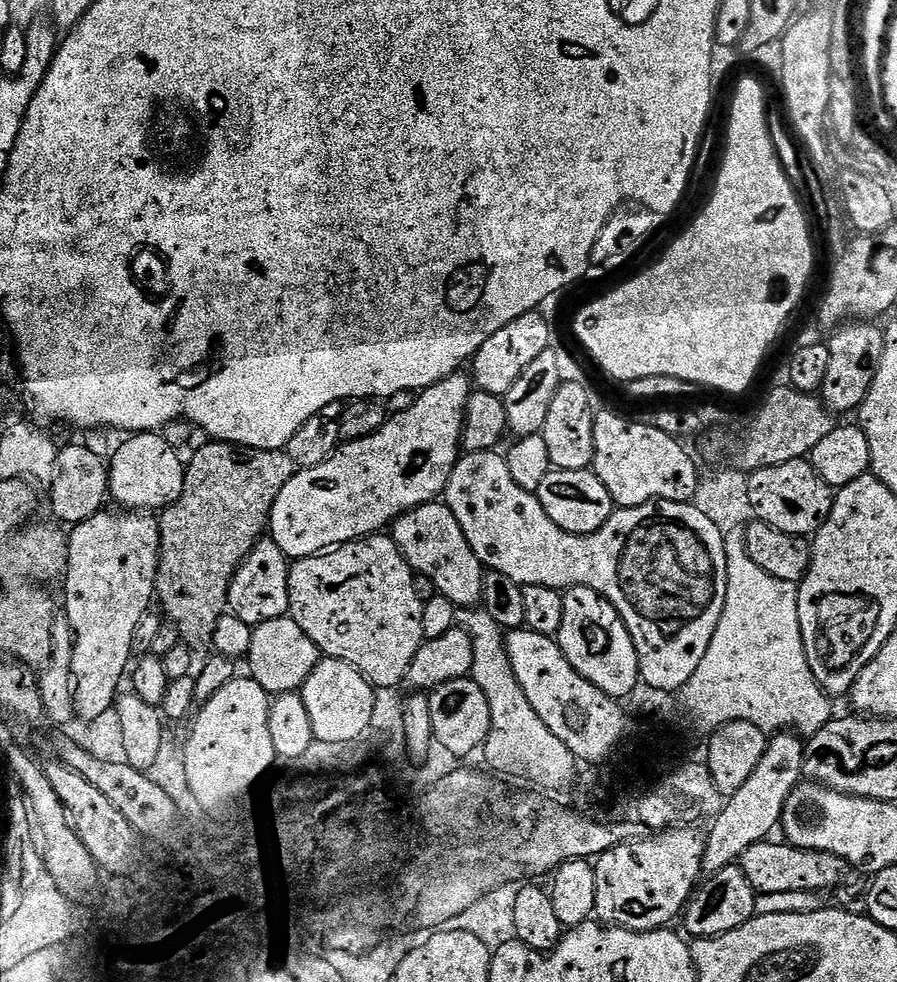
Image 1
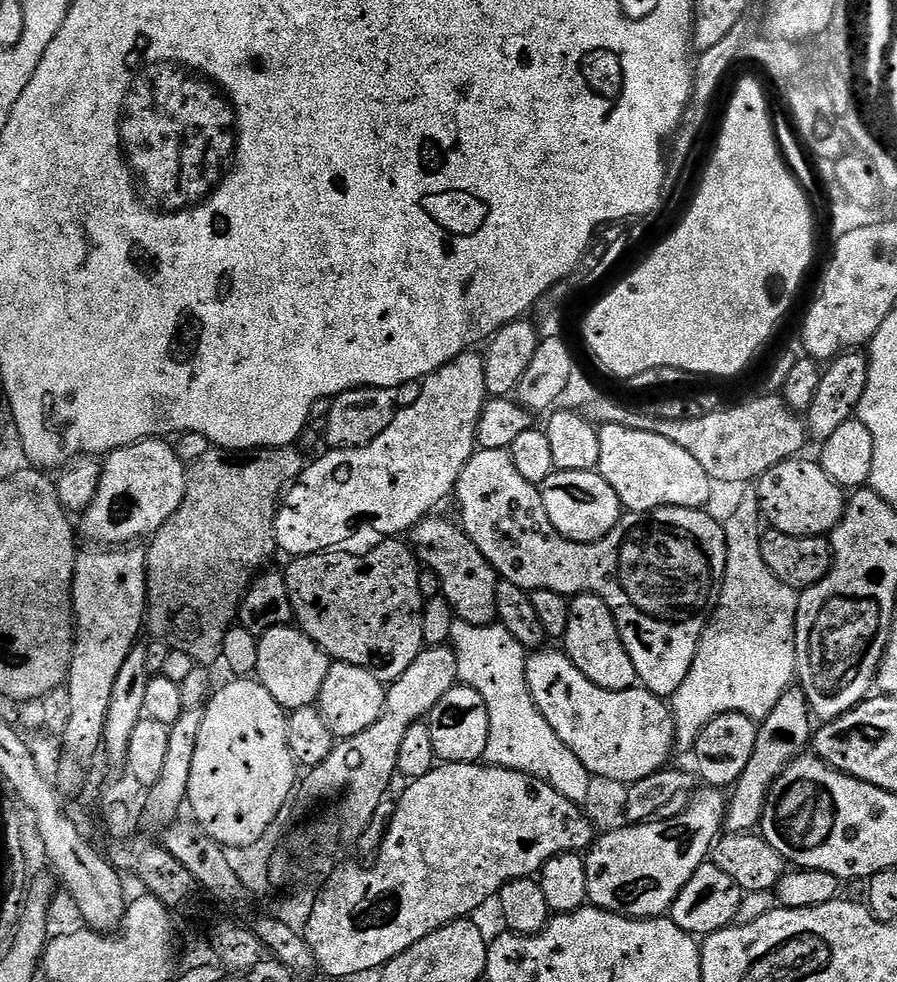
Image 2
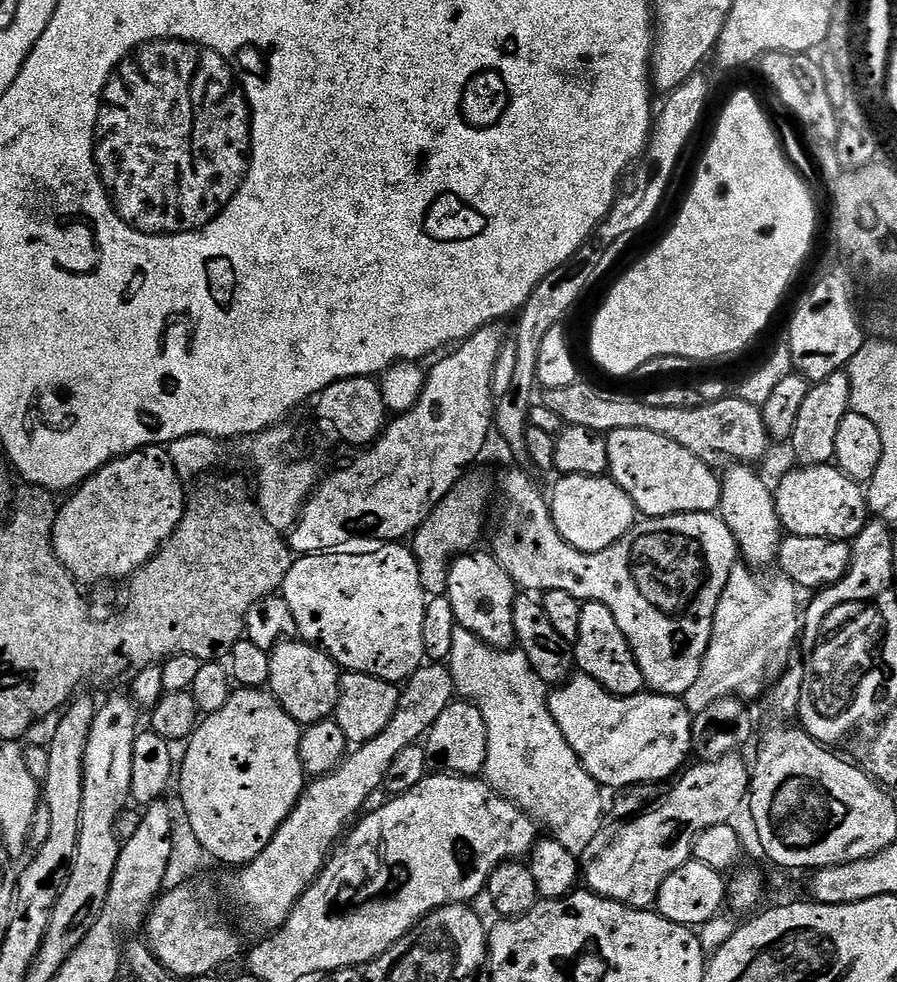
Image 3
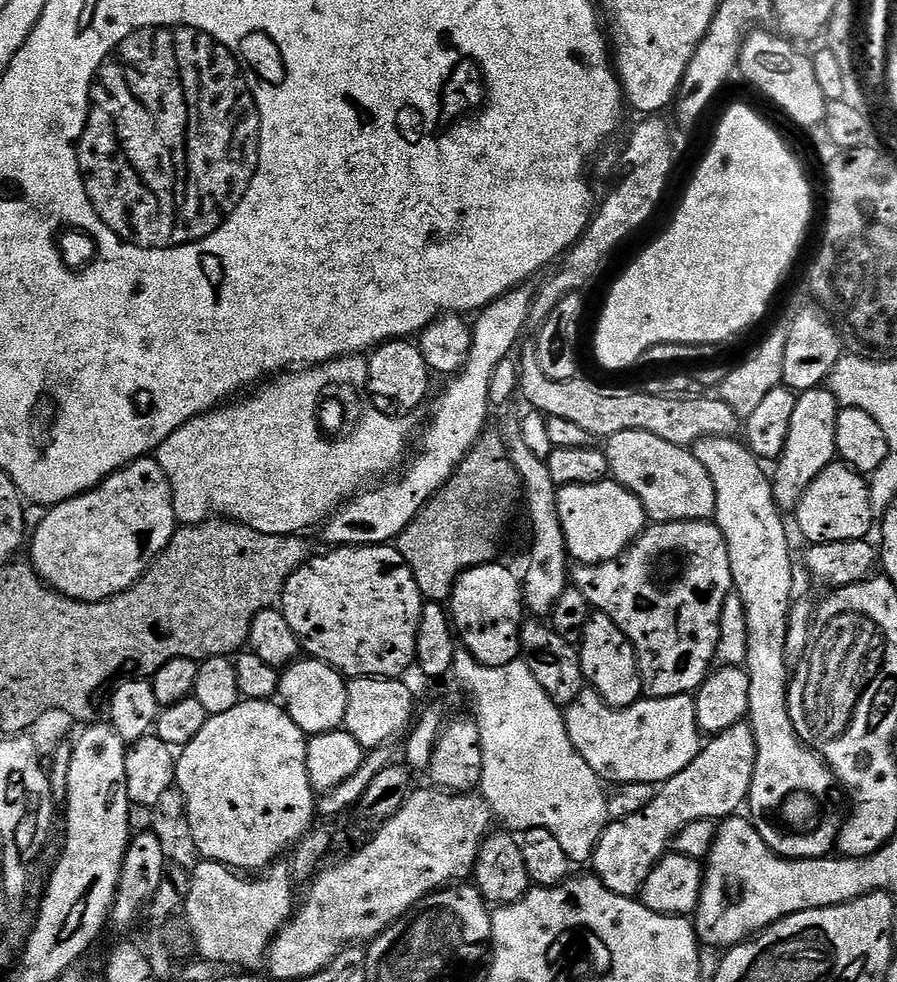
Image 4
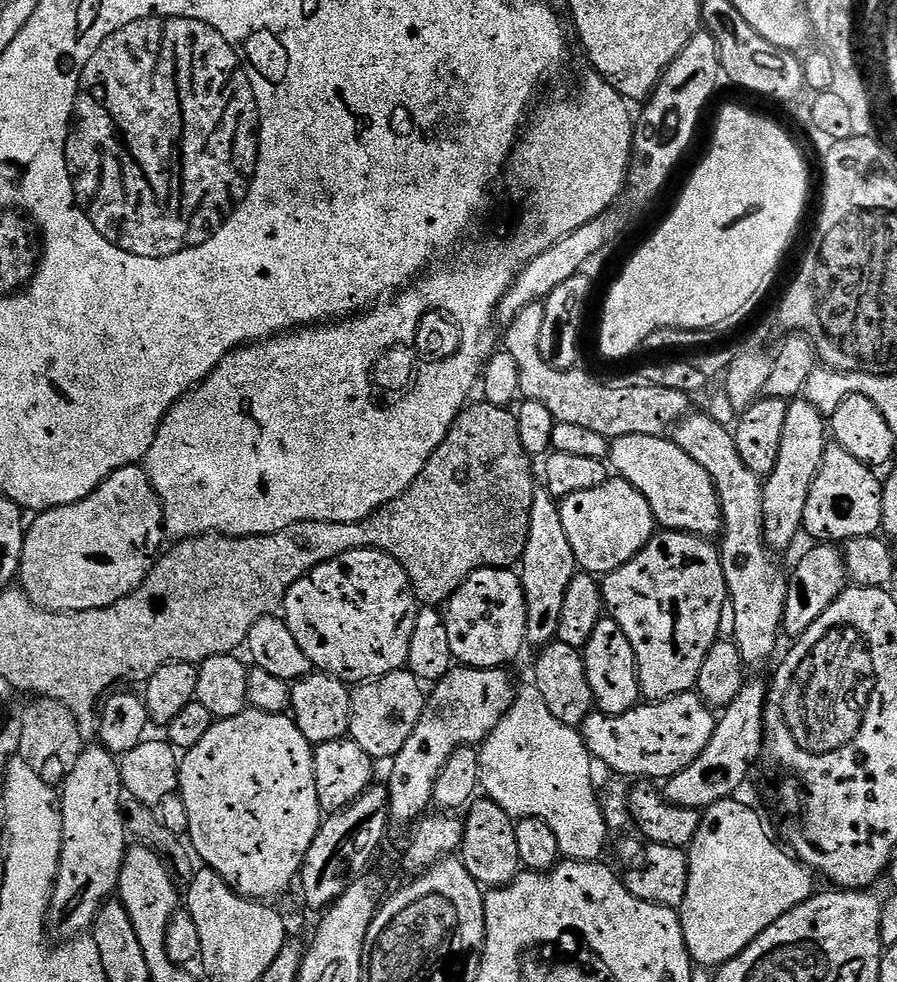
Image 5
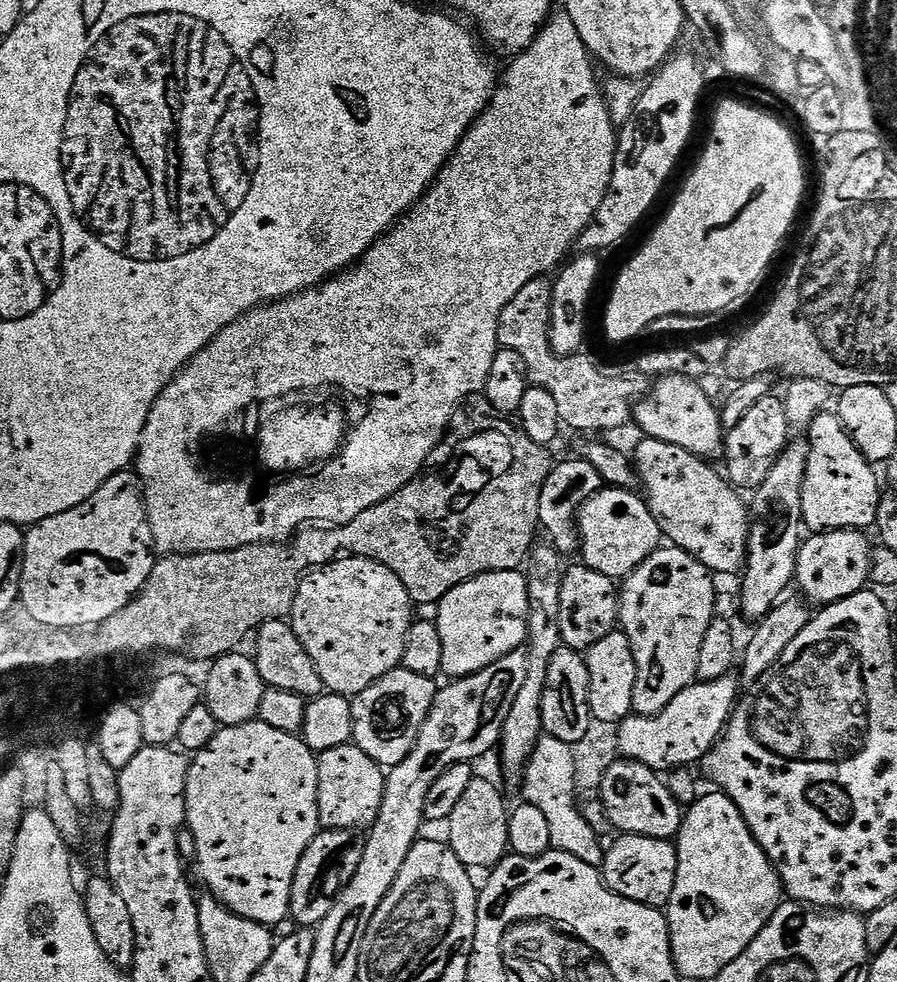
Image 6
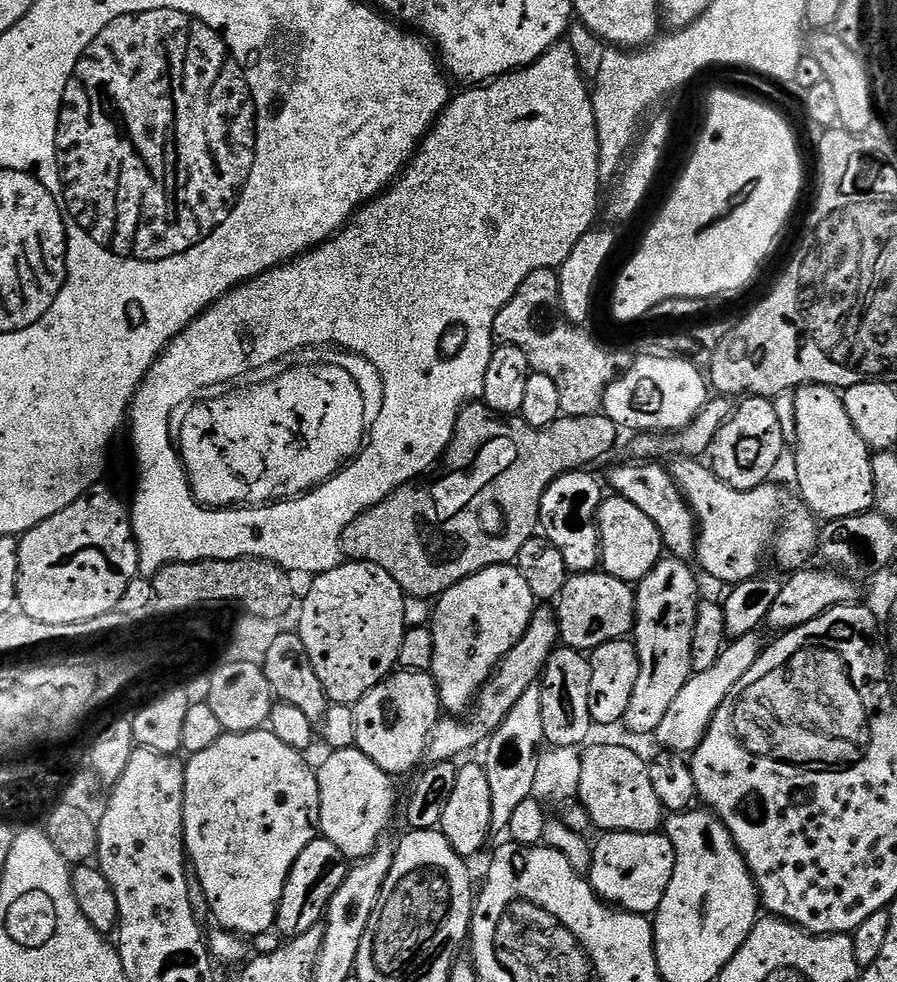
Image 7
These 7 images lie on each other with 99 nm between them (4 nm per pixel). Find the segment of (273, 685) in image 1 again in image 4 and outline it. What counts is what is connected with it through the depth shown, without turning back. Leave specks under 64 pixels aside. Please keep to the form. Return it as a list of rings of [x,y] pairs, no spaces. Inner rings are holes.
[[[301,658],[280,672],[279,703],[290,714],[290,718],[294,718],[294,726],[298,726],[305,737],[343,729],[347,693],[348,680],[340,675],[337,668],[331,668],[321,660]]]

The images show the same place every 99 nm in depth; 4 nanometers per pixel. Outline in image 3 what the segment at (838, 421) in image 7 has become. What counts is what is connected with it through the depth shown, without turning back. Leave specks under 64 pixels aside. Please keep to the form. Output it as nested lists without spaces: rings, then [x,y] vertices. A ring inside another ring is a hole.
[[[831,463],[815,464],[813,468],[796,466],[793,469],[774,488],[781,529],[790,536],[855,540],[870,520],[865,489]]]

